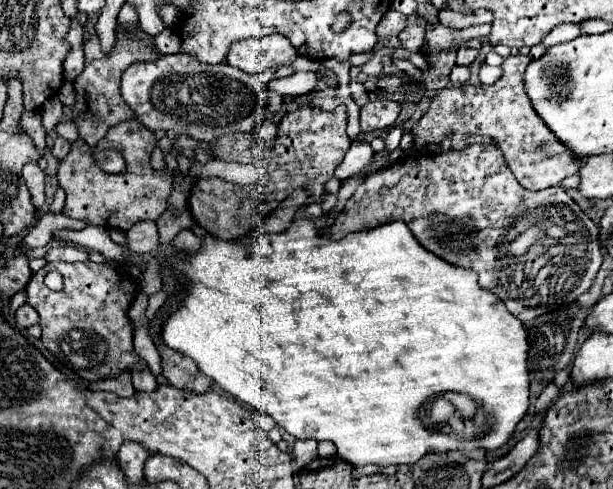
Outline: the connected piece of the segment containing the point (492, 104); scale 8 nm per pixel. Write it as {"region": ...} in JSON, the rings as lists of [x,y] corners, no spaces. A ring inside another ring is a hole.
{"region":[[[509,56],[501,64],[503,76],[491,86],[471,86],[465,84],[461,88],[445,88],[439,90],[431,102],[429,112],[413,126],[413,140],[417,146],[429,142],[441,142],[445,134],[453,134],[453,150],[465,148],[463,138],[467,134],[483,134],[497,142],[501,152],[505,154],[507,166],[519,180],[519,184],[527,190],[543,190],[559,184],[563,178],[579,172],[583,158],[571,158],[571,152],[563,142],[555,140],[555,134],[547,130],[547,124],[539,114],[535,114],[527,92],[523,90],[523,74],[529,56]]]}

